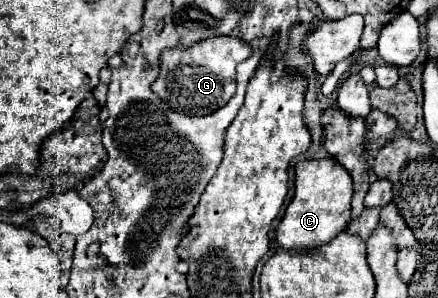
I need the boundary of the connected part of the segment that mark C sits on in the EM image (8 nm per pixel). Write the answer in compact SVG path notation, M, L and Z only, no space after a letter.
M320 157L320 159L298 161L294 197L276 233L278 245L286 251L306 251L332 241L340 231L346 229L350 221L352 193L354 193L352 177L336 159Z

